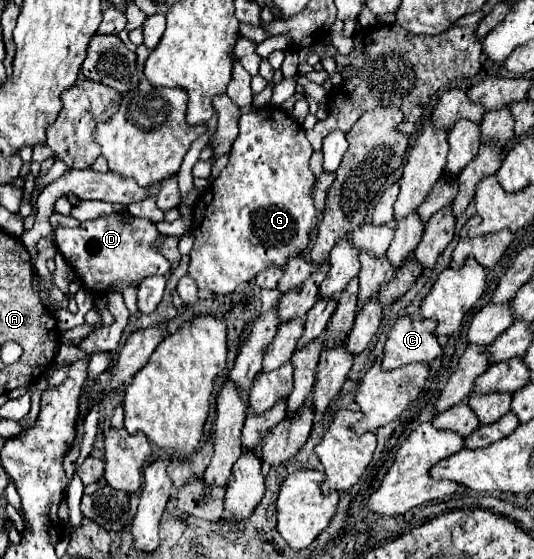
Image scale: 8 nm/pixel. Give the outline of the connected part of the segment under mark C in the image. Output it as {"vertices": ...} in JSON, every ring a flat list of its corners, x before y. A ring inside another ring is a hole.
{"vertices":[[404,316,400,318,384,344,384,370,400,368,410,362,430,364,442,356,442,346,434,336,434,326,430,320]]}

